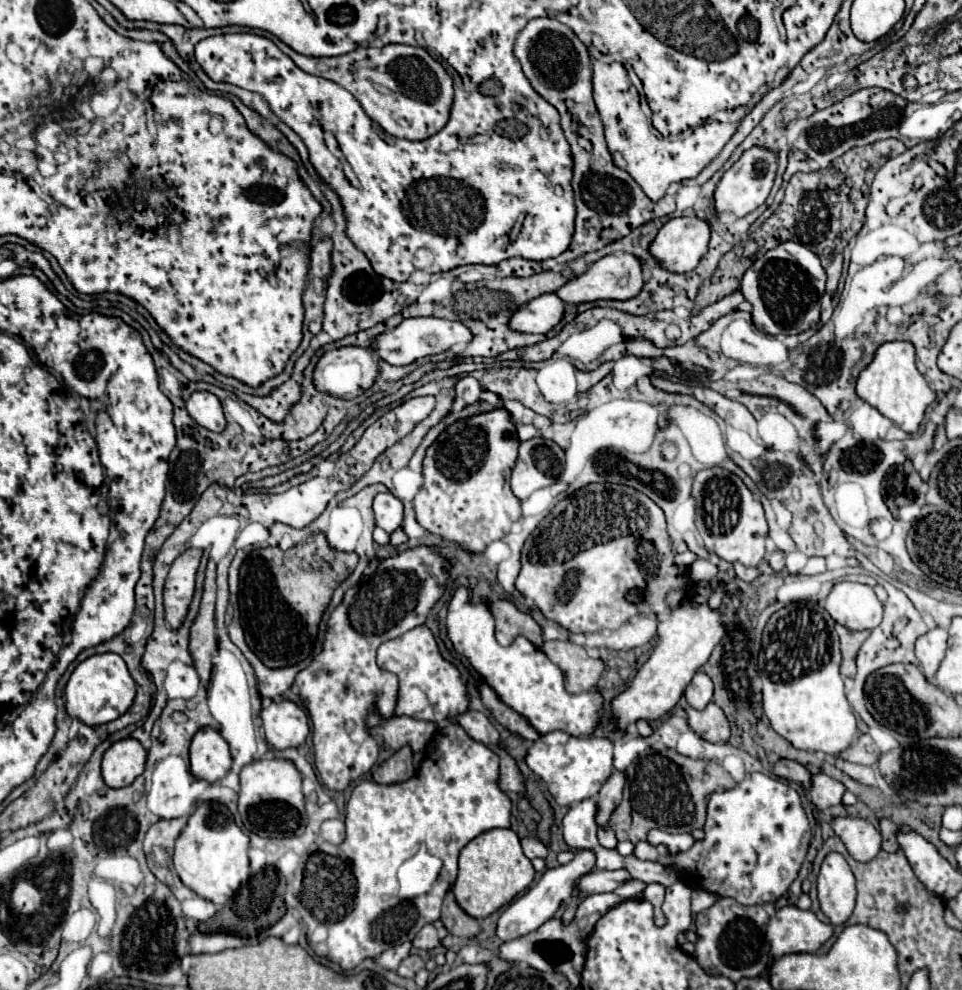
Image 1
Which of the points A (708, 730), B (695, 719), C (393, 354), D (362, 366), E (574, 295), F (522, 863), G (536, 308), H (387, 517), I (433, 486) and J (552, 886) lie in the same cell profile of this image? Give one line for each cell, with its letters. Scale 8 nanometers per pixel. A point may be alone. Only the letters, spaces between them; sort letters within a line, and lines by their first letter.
A B
C
D
E
F
G
H
I
J

